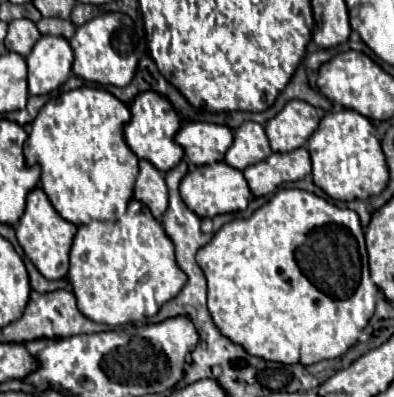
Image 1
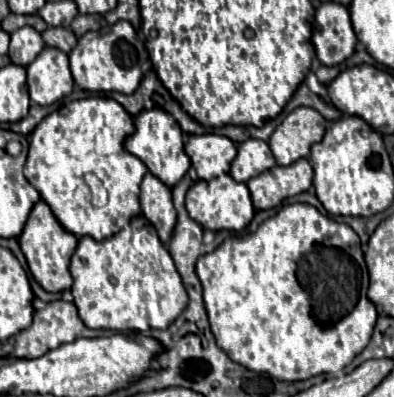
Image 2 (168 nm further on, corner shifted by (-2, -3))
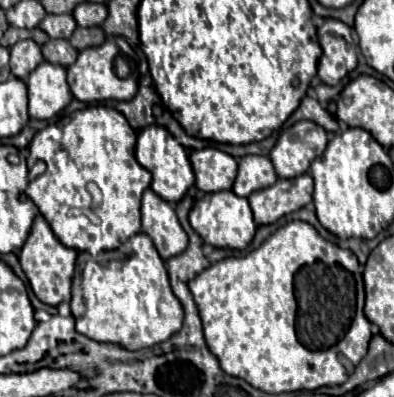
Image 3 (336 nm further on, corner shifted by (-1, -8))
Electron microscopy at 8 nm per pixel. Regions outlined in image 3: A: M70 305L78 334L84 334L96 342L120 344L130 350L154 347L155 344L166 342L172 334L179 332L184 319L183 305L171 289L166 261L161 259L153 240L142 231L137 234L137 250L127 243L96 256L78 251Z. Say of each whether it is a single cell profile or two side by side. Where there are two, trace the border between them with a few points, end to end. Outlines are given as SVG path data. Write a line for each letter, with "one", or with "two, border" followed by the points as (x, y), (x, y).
A: one

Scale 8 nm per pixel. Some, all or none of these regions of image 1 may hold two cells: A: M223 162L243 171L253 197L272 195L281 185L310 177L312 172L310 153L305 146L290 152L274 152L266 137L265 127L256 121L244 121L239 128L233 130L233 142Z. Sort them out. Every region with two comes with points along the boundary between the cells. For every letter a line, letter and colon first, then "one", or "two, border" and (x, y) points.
A: two, border (273, 151), (266, 157), (247, 165), (242, 170)

